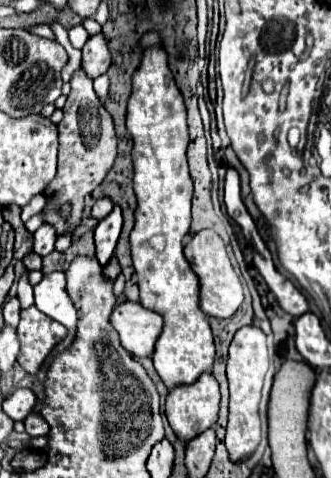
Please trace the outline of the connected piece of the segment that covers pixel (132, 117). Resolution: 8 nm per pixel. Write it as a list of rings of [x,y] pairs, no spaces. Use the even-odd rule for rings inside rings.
[[[148,32],[142,38],[142,60],[132,76],[132,94],[126,110],[126,128],[134,140],[132,168],[134,168],[134,194],[138,198],[138,208],[134,214],[134,230],[130,232],[132,262],[140,284],[140,304],[146,306],[148,310],[158,312],[164,318],[164,328],[156,342],[152,360],[160,380],[170,390],[178,384],[190,384],[198,380],[202,372],[210,370],[216,350],[210,324],[206,320],[206,314],[200,310],[200,280],[184,256],[184,236],[190,230],[192,192],[194,192],[186,160],[186,148],[188,148],[186,106],[178,90],[178,84],[168,68],[168,54],[164,48],[158,48],[156,32]]]

